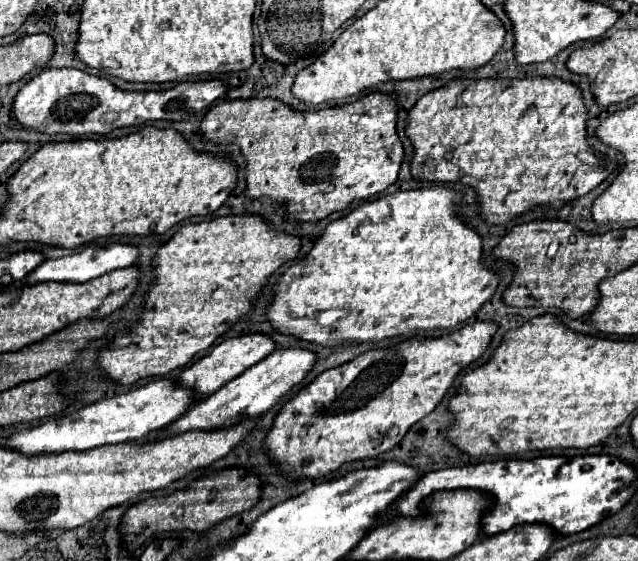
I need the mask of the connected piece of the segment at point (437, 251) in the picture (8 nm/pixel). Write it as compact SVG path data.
M433 186L433 188L421 188L421 190L407 190L407 192L395 192L389 196L383 196L379 200L373 202L365 202L361 206L357 206L355 210L351 210L347 216L331 222L323 236L317 240L317 244L309 250L309 254L295 262L293 266L289 266L279 280L273 286L273 298L271 304L265 312L267 320L271 322L271 326L279 332L279 334L291 334L299 340L305 342L317 342L321 346L359 346L363 342L381 342L385 338L395 338L395 336L405 336L411 334L415 330L437 330L437 328L455 328L457 324L465 322L467 318L471 318L483 302L487 302L497 284L499 284L499 276L497 272L489 272L483 264L481 264L481 236L471 230L469 226L465 226L457 216L455 216L455 202L461 200L461 194L445 188L445 186Z

